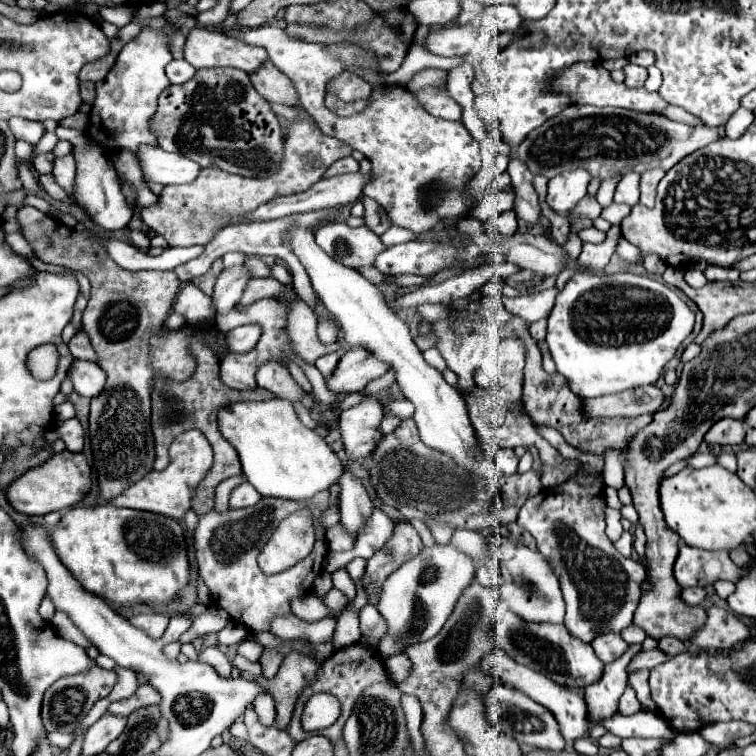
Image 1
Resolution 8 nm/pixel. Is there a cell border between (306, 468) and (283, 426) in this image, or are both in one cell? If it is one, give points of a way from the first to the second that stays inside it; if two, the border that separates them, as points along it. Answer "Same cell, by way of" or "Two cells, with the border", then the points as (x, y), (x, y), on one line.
Same cell, by way of (290, 452)

